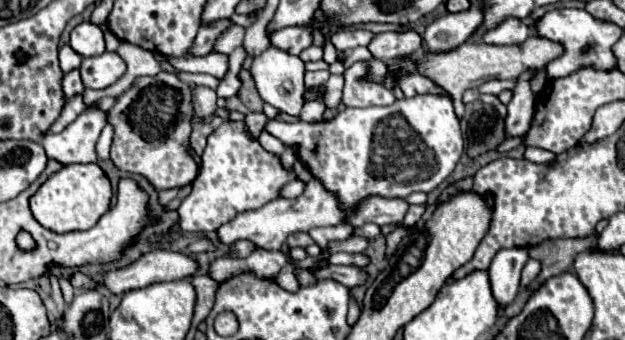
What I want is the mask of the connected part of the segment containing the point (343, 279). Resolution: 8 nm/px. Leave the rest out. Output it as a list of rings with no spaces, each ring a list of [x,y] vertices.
[[[331,265],[331,267],[319,269],[319,271],[315,271],[315,277],[317,279],[331,277],[331,279],[335,279],[335,281],[347,285],[347,287],[361,287],[369,279],[369,275],[363,269],[359,269],[359,267],[343,267],[343,265]]]

